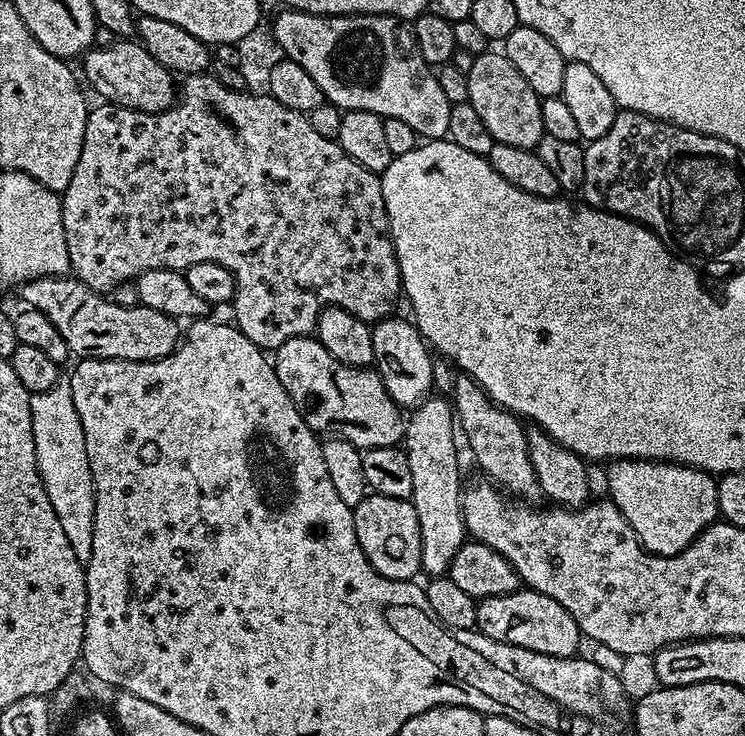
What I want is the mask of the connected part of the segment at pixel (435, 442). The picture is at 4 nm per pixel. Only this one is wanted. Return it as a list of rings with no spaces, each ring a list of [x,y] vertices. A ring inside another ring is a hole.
[[[433,395],[415,405],[406,420],[403,447],[410,462],[410,475],[414,482],[411,502],[418,514],[418,526],[422,538],[421,569],[429,577],[443,577],[454,560],[455,554],[466,541],[462,483],[460,484],[460,460],[456,457],[458,421],[447,399]]]

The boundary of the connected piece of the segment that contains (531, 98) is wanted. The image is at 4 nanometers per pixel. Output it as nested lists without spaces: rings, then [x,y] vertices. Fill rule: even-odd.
[[[503,51],[483,52],[467,73],[468,103],[474,106],[474,110],[478,110],[495,143],[535,149],[536,143],[545,139],[540,109],[541,97],[537,96],[534,90],[530,90],[530,82],[526,82],[526,78],[522,78],[522,74],[514,70]]]

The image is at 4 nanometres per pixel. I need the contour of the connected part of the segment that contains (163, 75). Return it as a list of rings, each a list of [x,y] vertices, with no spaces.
[[[117,39],[116,44],[108,49],[93,47],[84,53],[82,63],[86,84],[88,79],[87,87],[92,87],[101,101],[114,104],[117,108],[129,108],[131,112],[164,112],[177,103],[177,77],[135,39]]]

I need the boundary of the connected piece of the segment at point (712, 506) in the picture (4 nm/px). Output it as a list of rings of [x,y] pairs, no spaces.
[[[614,460],[608,467],[608,492],[616,509],[626,518],[626,522],[634,530],[645,552],[653,556],[676,556],[689,548],[710,525],[717,523],[720,516],[718,506],[717,477],[711,472],[703,472],[702,478],[692,478],[684,484],[672,484],[672,480],[656,480],[652,476],[654,470],[664,465],[662,460]]]

